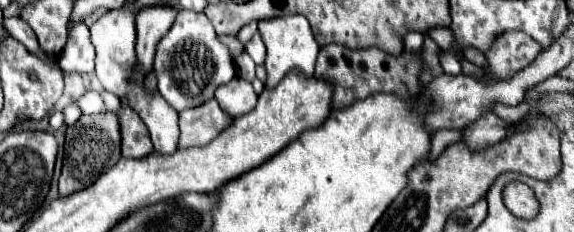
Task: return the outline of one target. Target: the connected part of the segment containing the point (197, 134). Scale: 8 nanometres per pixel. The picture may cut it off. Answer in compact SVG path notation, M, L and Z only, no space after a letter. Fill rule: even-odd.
M217 99L203 103L201 107L193 107L189 111L179 113L181 139L179 147L201 147L213 141L221 131L225 131L235 117L223 111Z

